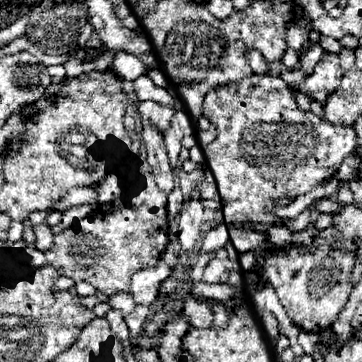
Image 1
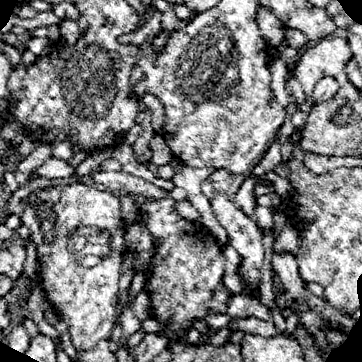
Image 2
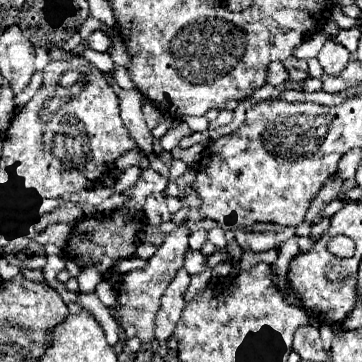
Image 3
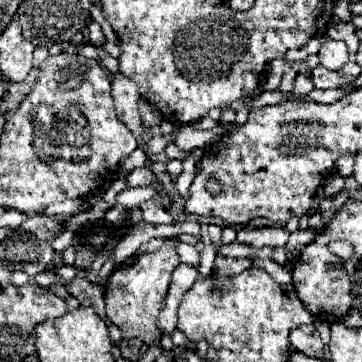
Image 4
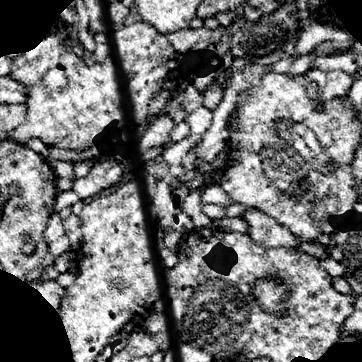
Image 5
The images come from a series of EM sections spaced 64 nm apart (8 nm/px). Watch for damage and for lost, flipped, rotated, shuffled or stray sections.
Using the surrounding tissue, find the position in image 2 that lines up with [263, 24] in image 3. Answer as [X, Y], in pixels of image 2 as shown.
[99, 20]

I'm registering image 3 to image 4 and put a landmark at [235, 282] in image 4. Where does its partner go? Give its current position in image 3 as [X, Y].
[235, 282]

